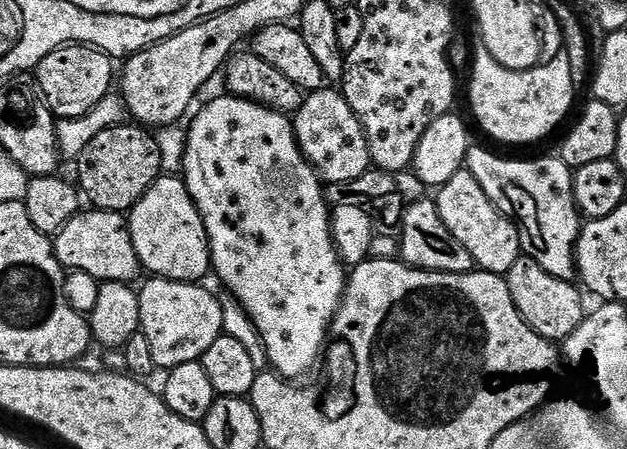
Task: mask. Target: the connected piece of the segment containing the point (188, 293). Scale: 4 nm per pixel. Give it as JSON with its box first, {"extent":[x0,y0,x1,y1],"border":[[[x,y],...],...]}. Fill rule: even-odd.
{"extent":[138,277,226,372],"border":[[[151,277],[150,282],[140,286],[138,299],[140,300],[140,333],[148,336],[148,345],[152,351],[152,360],[159,371],[169,372],[180,364],[188,364],[202,359],[204,352],[212,348],[212,344],[224,332],[222,326],[226,318],[222,315],[222,306],[218,298],[210,290],[205,290],[205,285],[197,282],[177,282],[167,278]]]}

